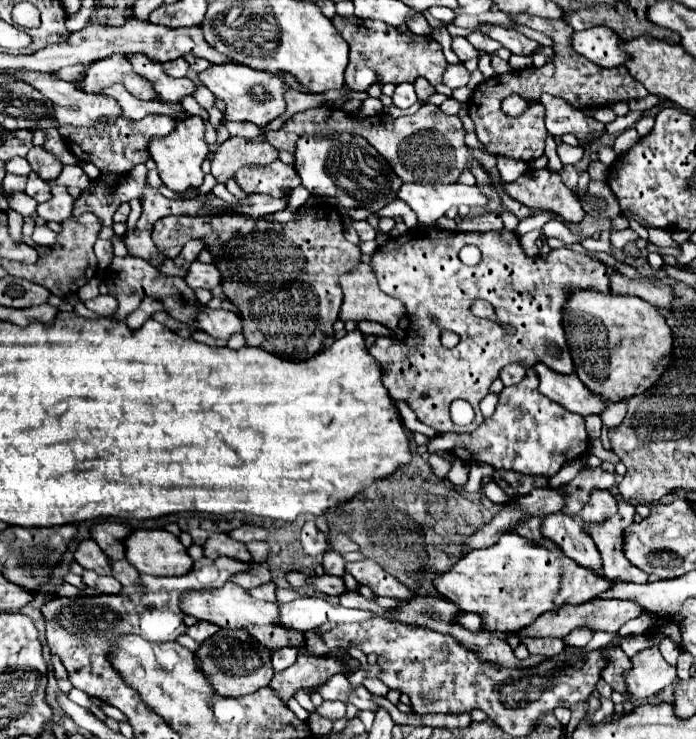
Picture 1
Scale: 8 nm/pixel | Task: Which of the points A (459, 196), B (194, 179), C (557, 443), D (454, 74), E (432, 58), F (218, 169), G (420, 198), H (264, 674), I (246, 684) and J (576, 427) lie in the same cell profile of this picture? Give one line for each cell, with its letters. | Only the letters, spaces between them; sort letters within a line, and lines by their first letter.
A G
B
C J
D
E
F
H I

